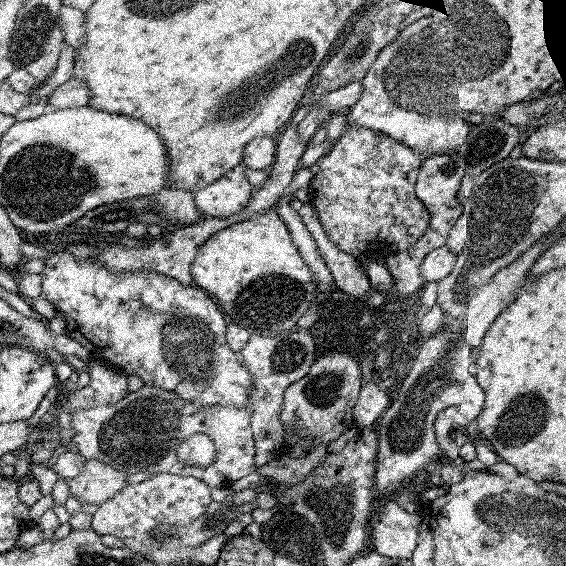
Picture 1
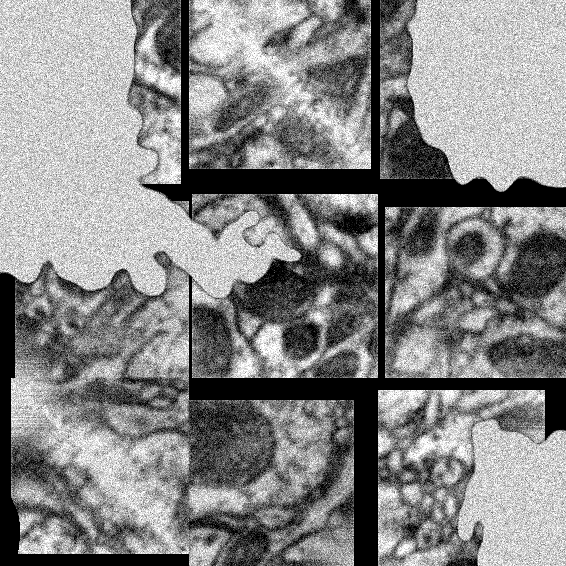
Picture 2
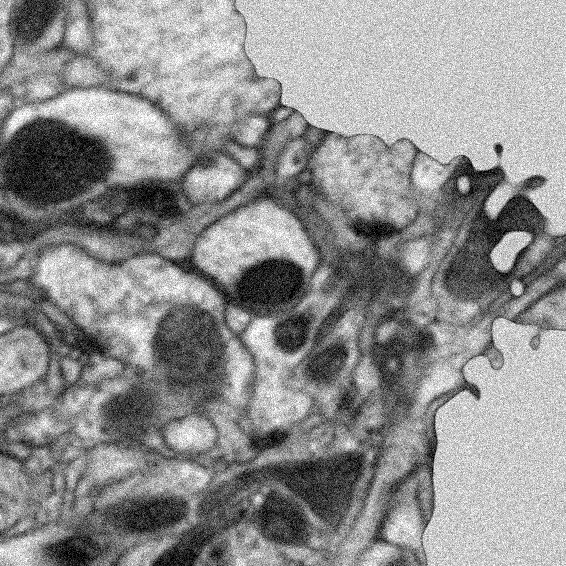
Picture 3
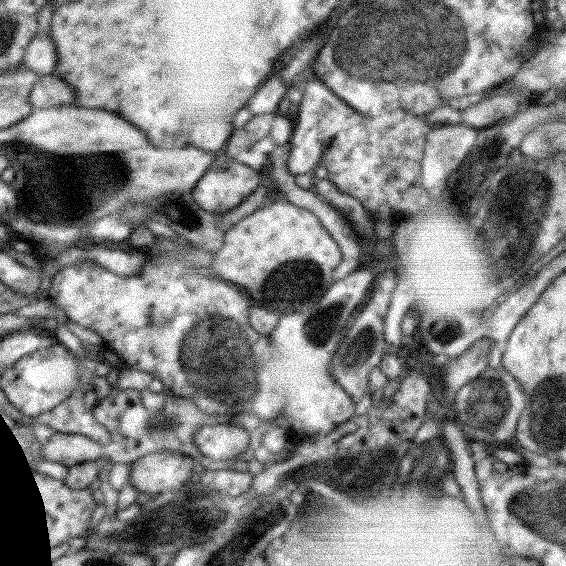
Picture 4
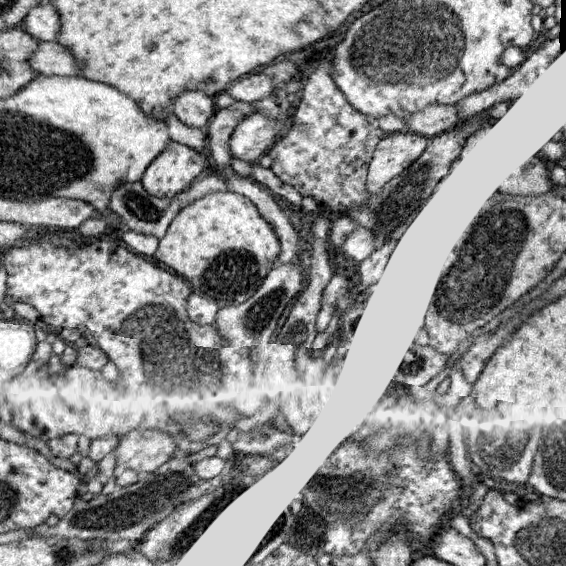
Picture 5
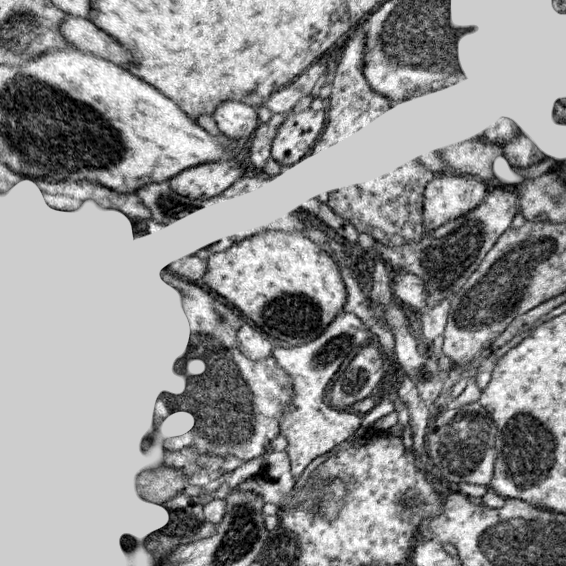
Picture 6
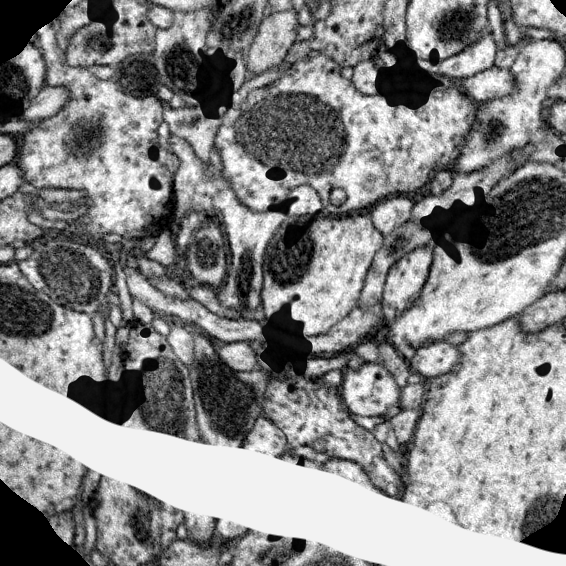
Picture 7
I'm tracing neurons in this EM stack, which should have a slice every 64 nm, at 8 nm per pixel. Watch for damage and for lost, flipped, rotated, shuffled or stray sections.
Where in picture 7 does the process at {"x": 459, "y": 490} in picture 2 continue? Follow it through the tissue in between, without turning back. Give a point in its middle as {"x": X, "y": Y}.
{"x": 275, "y": 36}

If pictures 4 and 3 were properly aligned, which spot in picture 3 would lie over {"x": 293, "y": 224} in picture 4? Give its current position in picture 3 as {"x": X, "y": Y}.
{"x": 276, "y": 225}

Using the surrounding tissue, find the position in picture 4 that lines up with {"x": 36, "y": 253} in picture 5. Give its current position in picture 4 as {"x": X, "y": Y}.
{"x": 86, "y": 273}

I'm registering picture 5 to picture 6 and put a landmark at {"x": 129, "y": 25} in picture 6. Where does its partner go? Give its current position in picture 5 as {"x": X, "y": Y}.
{"x": 95, "y": 32}

